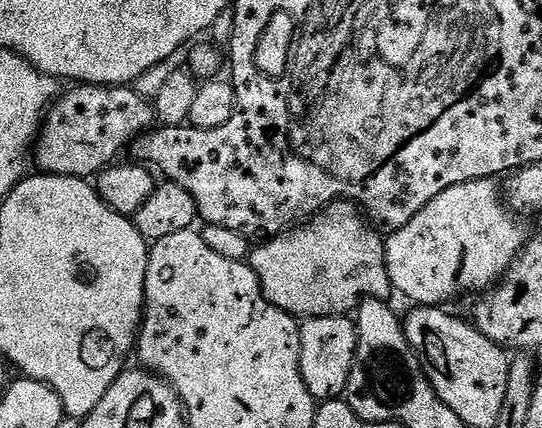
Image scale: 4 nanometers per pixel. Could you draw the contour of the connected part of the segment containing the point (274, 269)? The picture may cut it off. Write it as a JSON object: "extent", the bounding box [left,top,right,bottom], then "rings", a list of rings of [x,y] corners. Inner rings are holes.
{"extent":[250,201,393,319],"rings":[[[332,201],[327,209],[321,209],[303,227],[293,227],[276,237],[261,240],[257,244],[260,246],[251,250],[250,264],[254,275],[258,275],[265,299],[274,307],[297,319],[343,317],[351,314],[362,301],[388,301],[393,296],[387,273],[385,242],[385,238],[361,216],[353,202]]]}

